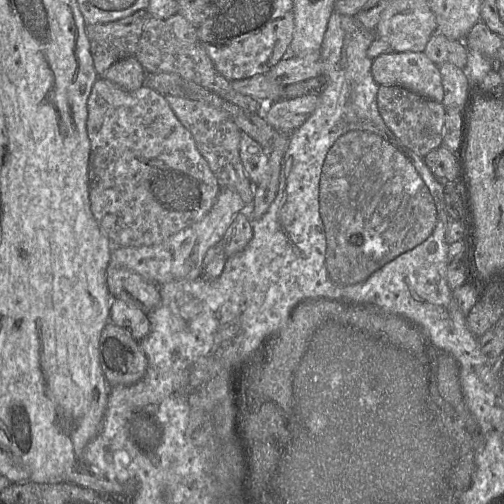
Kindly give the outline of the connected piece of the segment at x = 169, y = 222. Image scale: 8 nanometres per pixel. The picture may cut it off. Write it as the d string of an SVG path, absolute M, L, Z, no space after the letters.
M98 77L87 106L87 133L91 144L90 207L112 246L158 245L204 218L216 202L221 186L198 151L191 133L177 119L164 96L146 86L128 92Z

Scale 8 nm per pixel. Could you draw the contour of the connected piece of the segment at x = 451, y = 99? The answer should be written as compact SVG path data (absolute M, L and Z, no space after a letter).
M443 63L438 66L444 90L444 98L441 103L445 109L458 109L461 119L472 97L470 80L464 69L451 63Z

